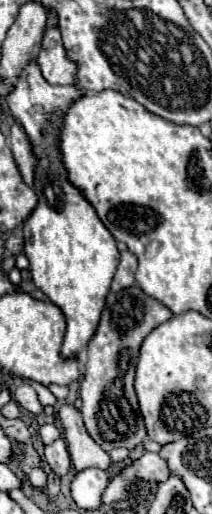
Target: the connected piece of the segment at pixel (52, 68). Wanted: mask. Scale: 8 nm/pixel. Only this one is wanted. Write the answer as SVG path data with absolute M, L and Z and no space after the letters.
M48 27L44 33L44 45L38 55L38 65L42 75L52 85L76 85L76 63L68 59L62 45L62 35L58 27Z

